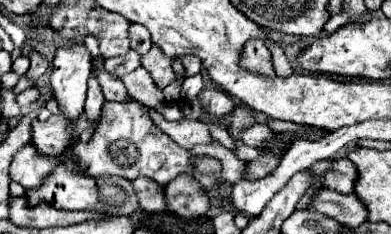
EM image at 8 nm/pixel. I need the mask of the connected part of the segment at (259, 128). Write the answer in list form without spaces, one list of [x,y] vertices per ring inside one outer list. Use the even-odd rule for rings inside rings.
[[[262,123],[262,125],[254,125],[252,129],[246,129],[244,133],[242,133],[242,141],[246,143],[246,145],[250,145],[250,147],[260,147],[264,141],[272,141],[272,137],[278,137],[276,135],[276,131],[272,129],[272,127],[268,127],[266,123]]]

